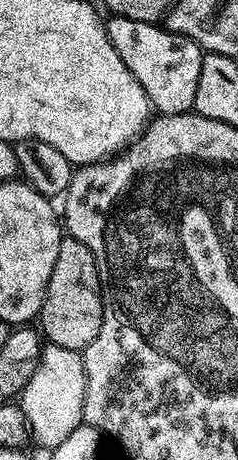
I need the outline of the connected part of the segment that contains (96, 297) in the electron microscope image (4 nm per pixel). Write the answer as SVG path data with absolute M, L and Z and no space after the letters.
M63 237L60 252L56 252L56 264L52 264L52 276L48 280L46 295L42 301L41 333L52 346L85 350L102 330L103 279L100 277L100 264L94 253L80 240Z

